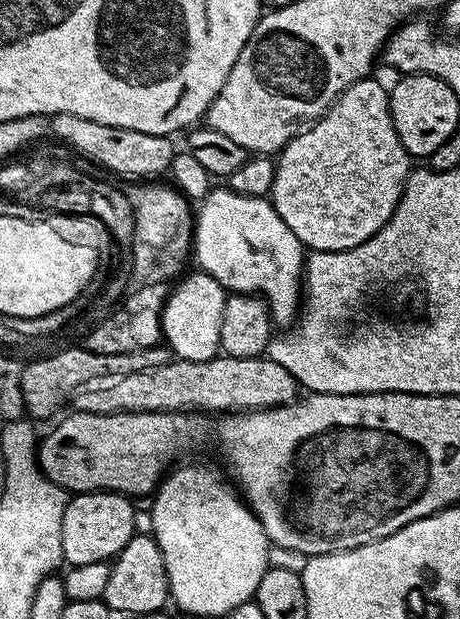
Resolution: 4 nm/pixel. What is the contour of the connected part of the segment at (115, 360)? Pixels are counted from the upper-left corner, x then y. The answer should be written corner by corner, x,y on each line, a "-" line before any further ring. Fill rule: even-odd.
159,344
144,348
140,352
120,352
119,354
97,354
85,348
62,350
59,354
50,354
47,358
38,358
35,362
26,362
22,368
22,395
26,405
26,414
31,419
50,418
62,405
69,403
79,390
93,378
123,378
132,372
144,372
148,368
160,368
172,360
169,346

